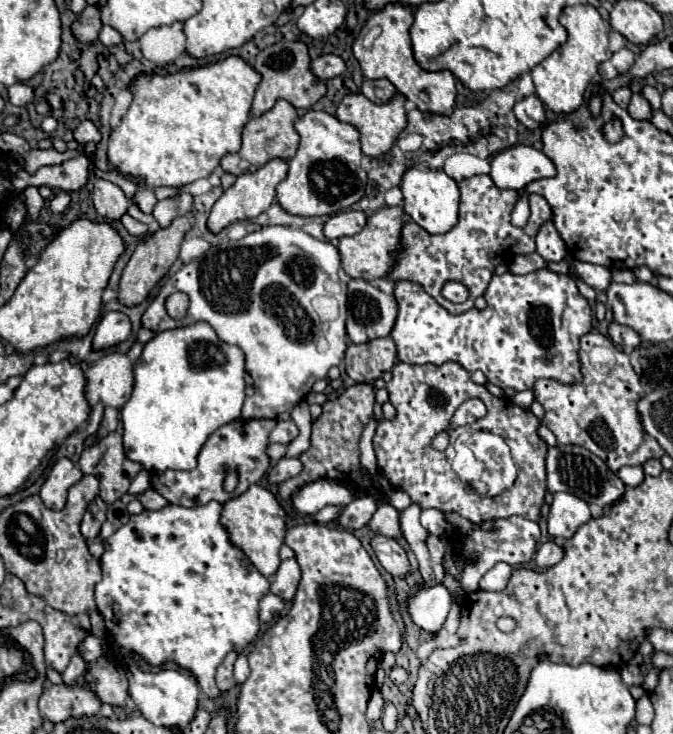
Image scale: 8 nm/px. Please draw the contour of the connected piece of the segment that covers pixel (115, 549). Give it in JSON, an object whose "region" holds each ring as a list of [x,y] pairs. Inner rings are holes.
{"region":[[[210,502],[198,508],[168,504],[162,510],[130,516],[128,524],[104,540],[102,580],[96,584],[96,606],[106,622],[106,638],[114,640],[114,648],[120,646],[114,654],[136,652],[154,666],[172,660],[190,670],[202,692],[212,698],[220,694],[214,674],[226,654],[230,650],[240,654],[258,636],[258,602],[270,590],[268,580],[252,568],[242,550],[230,544],[228,532],[220,524],[220,512],[222,504]]]}

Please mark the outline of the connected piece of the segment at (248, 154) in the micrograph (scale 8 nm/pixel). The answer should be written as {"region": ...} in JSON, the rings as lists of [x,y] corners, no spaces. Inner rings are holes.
{"region":[[[278,100],[274,104],[274,108],[264,112],[262,116],[252,116],[246,122],[246,126],[242,128],[242,148],[236,154],[226,154],[222,158],[222,162],[220,162],[222,170],[228,174],[234,174],[234,176],[242,176],[246,172],[256,172],[268,160],[274,160],[274,158],[290,160],[294,156],[294,152],[298,150],[298,140],[300,140],[300,136],[294,130],[296,118],[298,118],[296,108],[286,100]]]}

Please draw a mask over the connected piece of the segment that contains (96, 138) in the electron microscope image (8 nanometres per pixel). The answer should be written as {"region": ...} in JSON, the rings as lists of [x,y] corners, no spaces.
{"region":[[[86,120],[86,122],[80,122],[78,128],[74,130],[74,140],[80,144],[78,152],[82,152],[86,142],[100,142],[100,132],[92,120]]]}

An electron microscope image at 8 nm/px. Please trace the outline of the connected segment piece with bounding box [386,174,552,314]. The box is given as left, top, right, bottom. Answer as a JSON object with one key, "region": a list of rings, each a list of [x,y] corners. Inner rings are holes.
{"region":[[[478,174],[466,178],[458,184],[460,188],[460,216],[458,224],[446,234],[428,234],[414,222],[406,222],[402,226],[400,248],[394,252],[394,268],[388,272],[386,280],[410,280],[420,284],[434,300],[444,306],[452,314],[466,312],[474,306],[478,296],[484,296],[486,284],[490,284],[490,276],[496,266],[510,262],[516,254],[530,254],[536,250],[536,234],[540,226],[552,220],[550,204],[544,196],[530,198],[530,218],[528,224],[516,228],[510,224],[510,212],[514,204],[520,200],[520,192],[500,190],[494,186],[488,174]],[[450,280],[458,280],[468,288],[468,300],[462,304],[454,304],[442,296],[442,286]]]}

